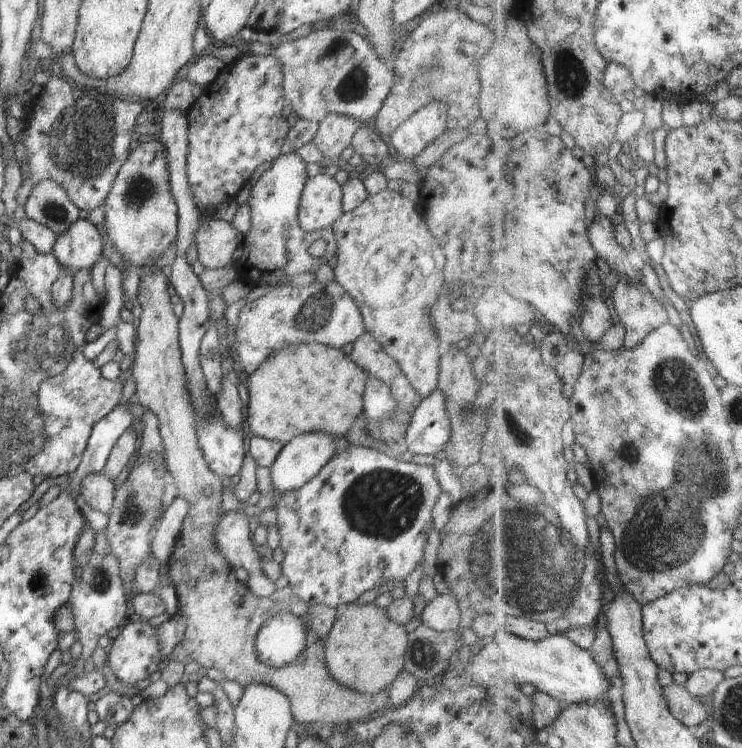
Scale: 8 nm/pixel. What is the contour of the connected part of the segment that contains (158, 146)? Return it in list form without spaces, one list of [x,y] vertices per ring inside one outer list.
[[[161,141],[142,142],[130,151],[126,162],[118,171],[110,194],[106,197],[104,212],[103,223],[108,240],[128,264],[142,269],[148,260],[160,259],[162,254],[172,246],[178,230],[178,207],[171,193],[167,156]]]

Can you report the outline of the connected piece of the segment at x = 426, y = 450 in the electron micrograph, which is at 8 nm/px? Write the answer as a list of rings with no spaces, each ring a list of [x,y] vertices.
[[[436,388],[428,398],[422,398],[413,411],[404,437],[404,452],[408,456],[425,454],[434,457],[450,439],[450,417],[444,394]]]

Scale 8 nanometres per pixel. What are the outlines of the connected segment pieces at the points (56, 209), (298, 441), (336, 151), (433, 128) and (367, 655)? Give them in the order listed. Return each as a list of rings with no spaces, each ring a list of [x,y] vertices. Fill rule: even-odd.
[[[54,180],[38,182],[24,206],[30,220],[50,228],[57,237],[70,230],[70,226],[80,218],[79,208],[72,204],[68,194]]]
[[[308,432],[295,436],[283,445],[274,464],[270,467],[271,482],[276,492],[294,492],[304,484],[308,484],[330,462],[338,440],[336,436],[326,434],[326,432]]]
[[[328,114],[318,122],[316,136],[312,138],[312,145],[322,152],[326,158],[336,163],[350,146],[352,137],[363,123],[350,116]]]
[[[429,102],[398,125],[390,135],[390,144],[398,156],[412,162],[426,146],[446,133],[447,112],[446,104]]]
[[[371,602],[343,605],[325,639],[326,668],[338,684],[360,694],[378,694],[388,690],[398,674],[404,671],[407,633],[404,625],[390,620],[384,608]]]

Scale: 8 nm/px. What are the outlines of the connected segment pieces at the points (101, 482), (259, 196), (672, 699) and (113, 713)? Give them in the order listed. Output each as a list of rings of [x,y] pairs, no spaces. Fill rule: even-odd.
[[[90,474],[80,484],[80,501],[88,506],[109,514],[115,497],[114,484],[111,479],[98,474]]]
[[[295,152],[284,154],[274,158],[268,168],[253,185],[250,197],[246,203],[251,212],[251,225],[250,230],[244,234],[242,247],[244,252],[242,256],[246,261],[242,274],[248,274],[249,279],[252,280],[268,280],[269,284],[273,287],[276,285],[284,286],[284,282],[290,276],[296,274],[310,274],[315,273],[322,264],[328,264],[332,256],[336,255],[336,238],[334,238],[334,231],[332,227],[325,228],[314,232],[304,232],[300,228],[298,222],[298,206],[300,198],[304,190],[304,185],[308,179],[306,174],[307,163],[300,160]],[[318,239],[323,239],[326,242],[326,250],[320,258],[313,257],[309,253],[310,246]]]
[[[673,683],[666,688],[666,698],[670,704],[672,712],[679,718],[687,727],[700,726],[706,722],[708,710],[704,703],[694,696],[687,685]]]
[[[104,691],[96,702],[96,712],[101,722],[108,728],[116,729],[132,716],[132,705],[130,698],[120,695],[118,692]]]

